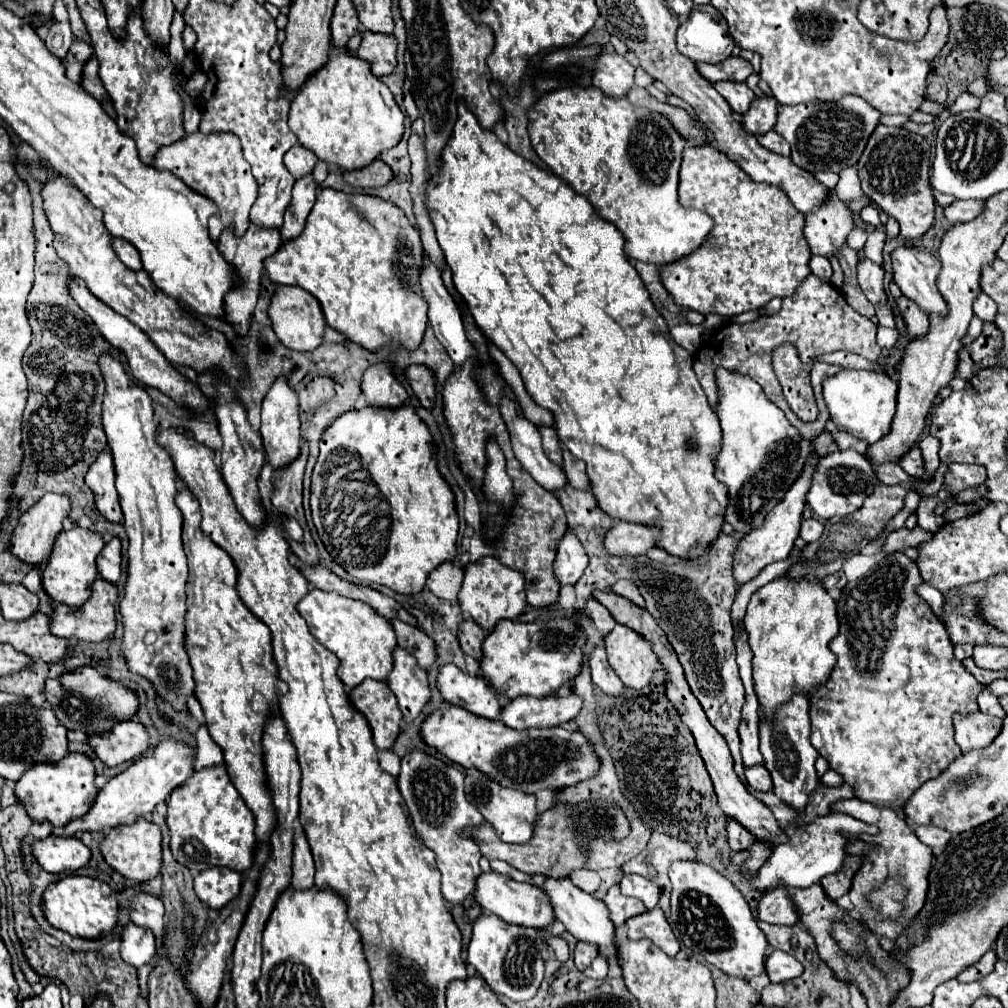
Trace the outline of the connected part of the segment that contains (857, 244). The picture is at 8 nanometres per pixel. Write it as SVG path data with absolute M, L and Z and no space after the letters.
M864 225L854 227L852 233L848 235L848 243L850 243L850 247L854 247L856 251L860 251L860 249L864 247L866 239L868 239L868 233L866 233L866 227L864 227Z

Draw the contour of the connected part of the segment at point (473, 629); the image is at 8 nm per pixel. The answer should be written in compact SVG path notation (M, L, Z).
M464 619L458 627L458 641L460 641L460 647L464 651L464 655L470 655L474 659L480 659L482 657L482 641L486 637L486 631L480 629L480 625L476 625L472 619Z

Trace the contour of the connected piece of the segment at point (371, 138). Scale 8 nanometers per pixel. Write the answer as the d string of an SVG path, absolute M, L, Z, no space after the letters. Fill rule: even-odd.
M332 47L328 63L292 99L288 125L298 137L298 143L310 149L320 161L354 171L368 167L382 151L400 143L404 113L398 109L390 89L372 75L366 61L352 57L346 49Z

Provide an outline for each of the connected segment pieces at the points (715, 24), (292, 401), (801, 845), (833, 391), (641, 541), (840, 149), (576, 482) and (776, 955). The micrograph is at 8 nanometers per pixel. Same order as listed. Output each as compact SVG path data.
M710 5L692 9L690 17L678 27L676 43L682 55L712 65L728 59L734 49L726 21Z
M280 377L280 381L274 381L274 385L270 387L270 391L264 397L260 433L262 433L262 439L264 439L264 449L266 449L268 463L274 469L284 467L284 465L292 463L298 457L300 443L302 443L300 417L298 417L298 401L296 401L296 393L292 393L292 389L290 389L288 381L284 381L284 377Z
M830 813L826 817L818 817L814 823L808 825L800 825L796 827L794 835L788 837L788 841L776 845L772 849L772 855L766 859L766 863L758 869L758 873L750 879L750 887L758 893L766 893L772 891L778 885L784 887L798 887L798 889L806 889L814 883L818 883L818 879L836 873L844 859L846 859L846 843L848 839L840 833L840 831L850 831L850 833L878 833L876 827L866 825L850 815L844 813Z
M842 371L828 379L822 385L822 397L828 405L830 419L840 431L846 431L868 445L880 441L880 437L888 435L894 413L896 413L896 393L898 385L884 373L876 371Z
M614 521L604 537L604 549L616 557L644 555L656 543L658 529L646 525L634 525L626 521Z
M846 95L836 103L822 103L822 101L814 101L814 103L802 103L802 105L778 105L778 121L774 125L774 131L780 133L792 147L792 161L804 169L804 171L834 171L840 173L844 167L856 165L872 131L876 129L880 119L880 113L868 105L866 101L862 101L856 95Z
M564 451L564 461L562 461L562 471L566 473L568 477L568 483L574 487L574 489L582 489L582 491L588 491L588 475L586 475L586 465L584 461L580 459L574 459L572 453Z
M772 951L766 957L766 975L772 983L784 983L802 975L802 963L784 951Z

